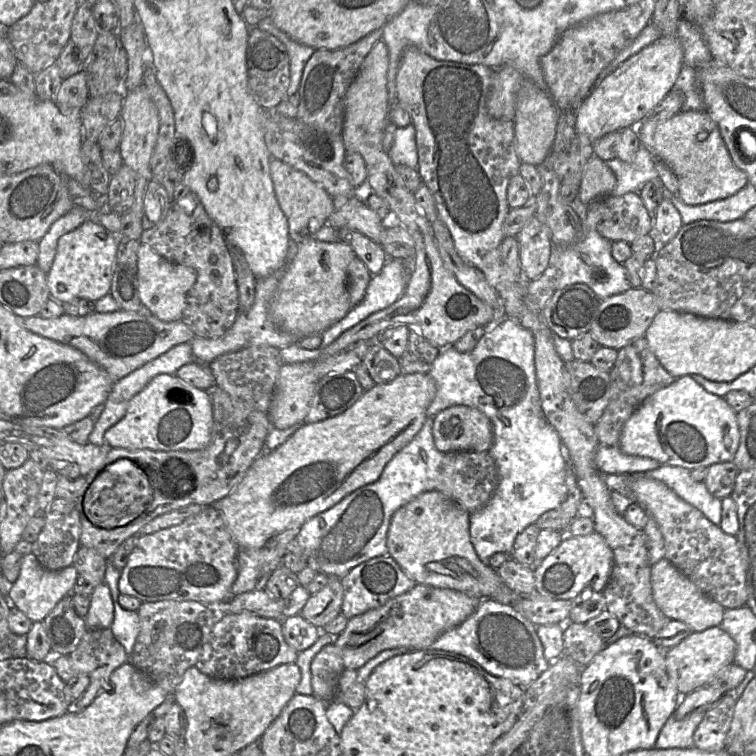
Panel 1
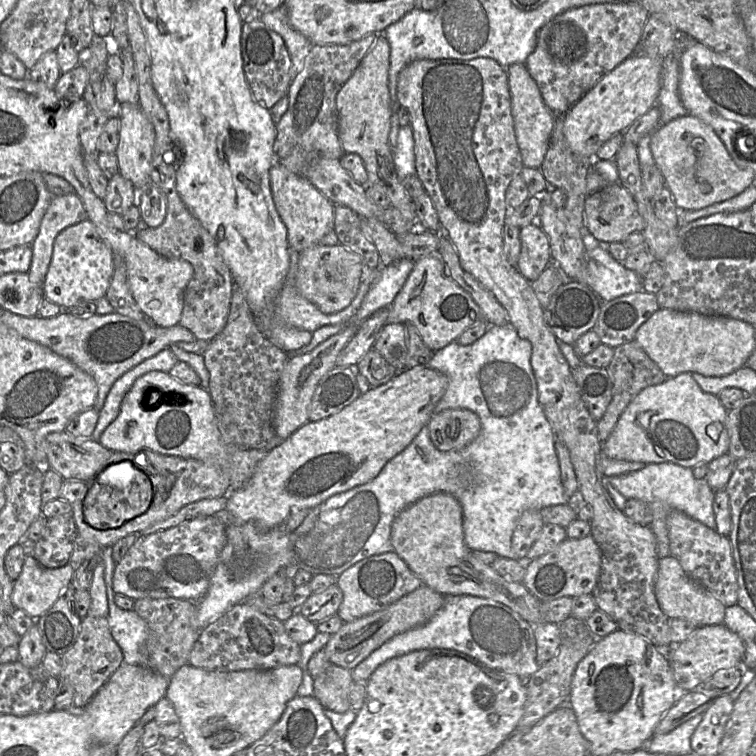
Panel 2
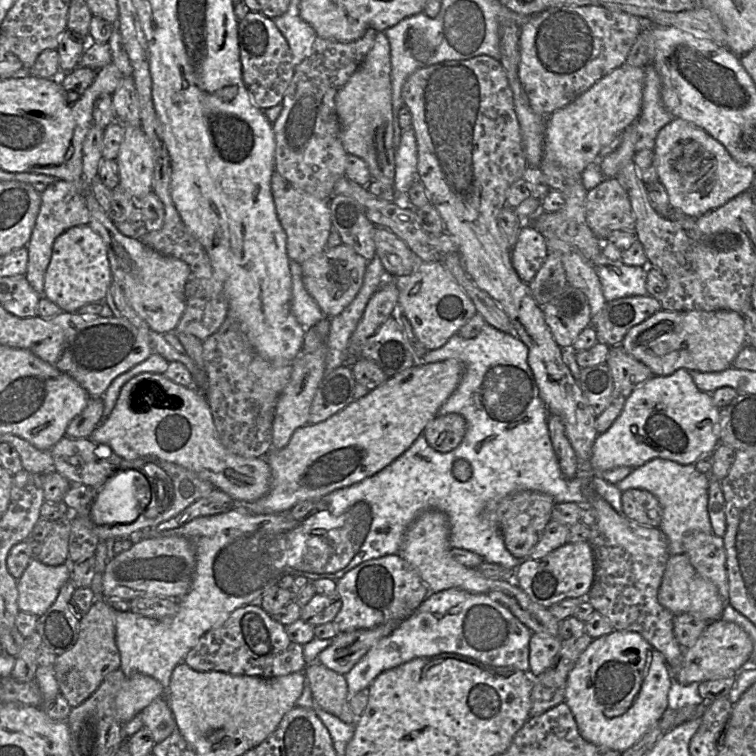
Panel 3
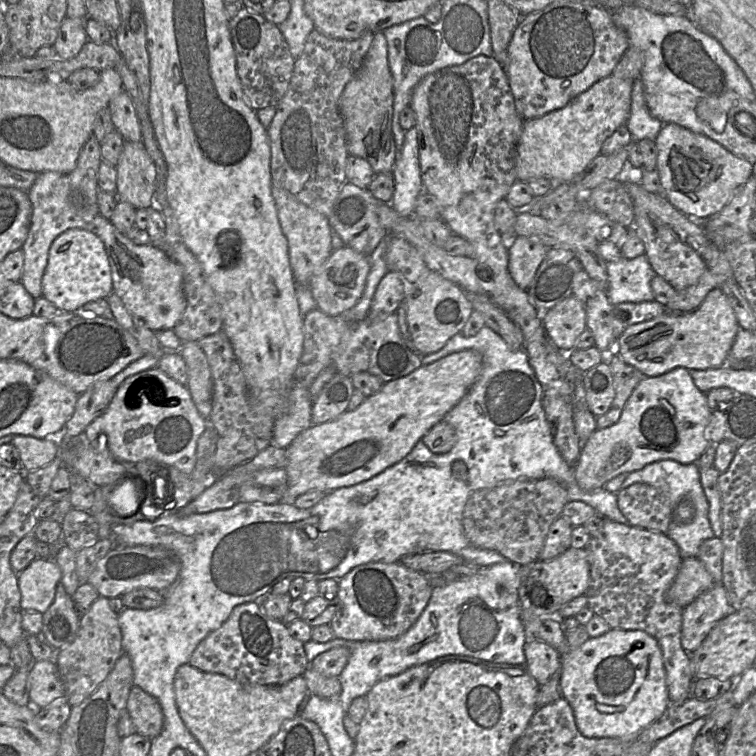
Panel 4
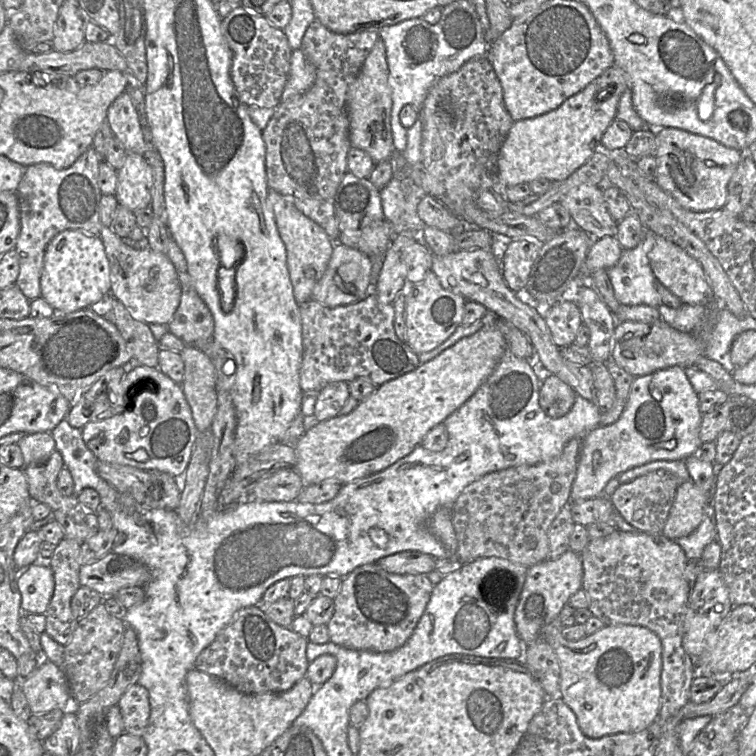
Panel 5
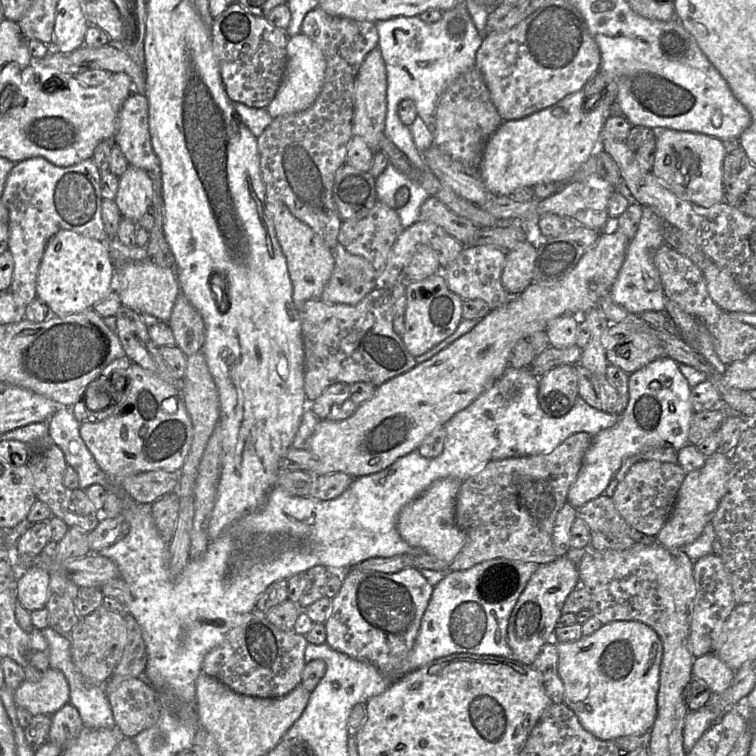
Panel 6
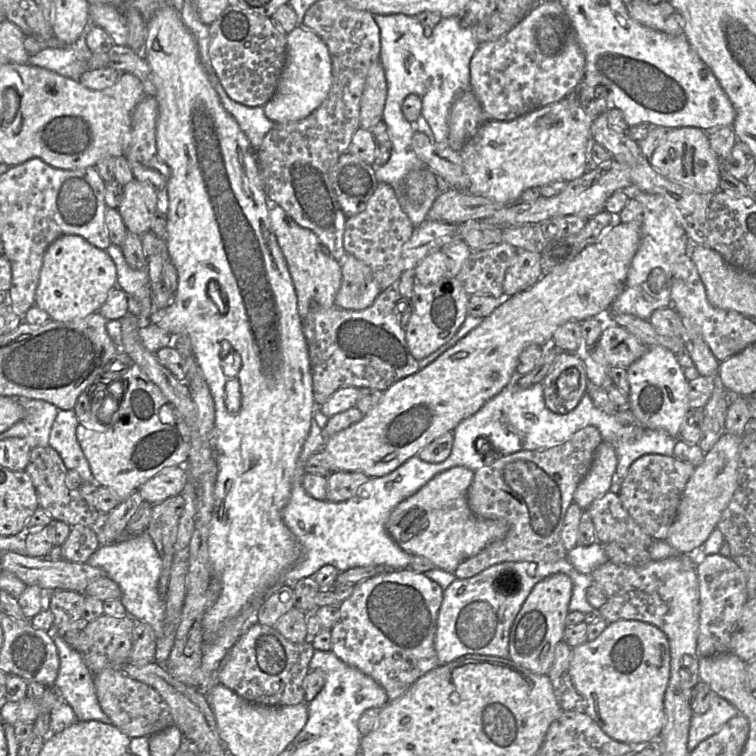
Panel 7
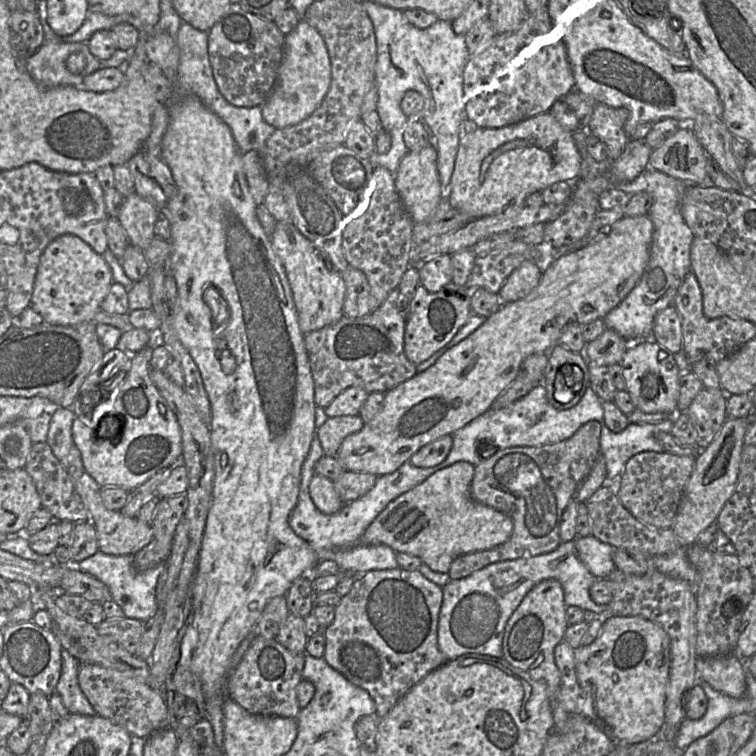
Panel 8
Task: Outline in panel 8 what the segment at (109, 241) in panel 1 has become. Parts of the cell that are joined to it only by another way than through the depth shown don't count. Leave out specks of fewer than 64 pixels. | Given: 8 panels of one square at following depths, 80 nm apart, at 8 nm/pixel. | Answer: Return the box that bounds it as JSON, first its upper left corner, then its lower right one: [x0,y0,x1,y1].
[31,235,113,326]

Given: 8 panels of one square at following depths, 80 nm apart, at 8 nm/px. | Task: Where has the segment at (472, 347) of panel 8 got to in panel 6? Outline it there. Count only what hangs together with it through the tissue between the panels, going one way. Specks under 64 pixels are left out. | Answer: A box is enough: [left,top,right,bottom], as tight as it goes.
[308,226,630,479]

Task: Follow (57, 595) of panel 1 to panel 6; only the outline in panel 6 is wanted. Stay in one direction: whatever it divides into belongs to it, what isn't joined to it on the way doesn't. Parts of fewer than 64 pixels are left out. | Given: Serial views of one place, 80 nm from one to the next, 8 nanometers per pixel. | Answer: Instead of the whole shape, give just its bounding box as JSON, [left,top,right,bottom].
[17,567,50,613]

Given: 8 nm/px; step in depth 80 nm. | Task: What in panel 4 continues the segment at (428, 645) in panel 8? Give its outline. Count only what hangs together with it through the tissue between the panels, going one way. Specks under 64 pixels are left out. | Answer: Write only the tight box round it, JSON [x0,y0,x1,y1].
[329,561,432,642]

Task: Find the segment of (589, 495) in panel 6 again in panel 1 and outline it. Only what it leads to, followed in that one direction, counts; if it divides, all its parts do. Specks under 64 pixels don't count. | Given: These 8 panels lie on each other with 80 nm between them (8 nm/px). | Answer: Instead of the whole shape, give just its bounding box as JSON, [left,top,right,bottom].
[618,375,740,470]

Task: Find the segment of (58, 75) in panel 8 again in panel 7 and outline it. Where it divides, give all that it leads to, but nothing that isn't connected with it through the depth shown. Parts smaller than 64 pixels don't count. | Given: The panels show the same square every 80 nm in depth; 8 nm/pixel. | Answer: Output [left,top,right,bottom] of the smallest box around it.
[27,40,92,80]

